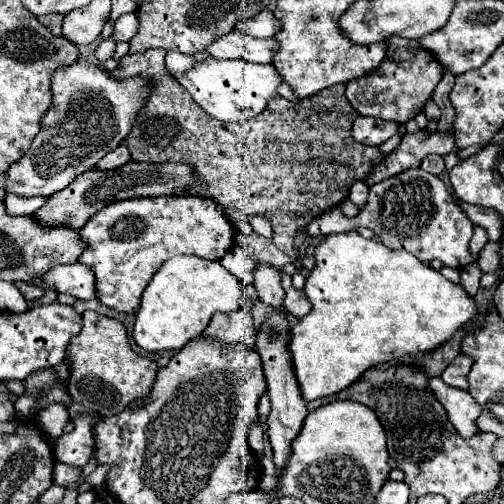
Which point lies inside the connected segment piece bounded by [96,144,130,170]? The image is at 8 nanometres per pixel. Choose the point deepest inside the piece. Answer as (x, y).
(119, 157)

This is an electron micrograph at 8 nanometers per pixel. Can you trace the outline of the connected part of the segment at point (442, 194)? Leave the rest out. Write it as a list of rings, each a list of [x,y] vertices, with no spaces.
[[[422,168],[400,172],[388,180],[370,186],[368,204],[354,220],[346,218],[340,208],[334,208],[332,212],[314,220],[312,226],[308,226],[308,234],[320,238],[320,234],[334,234],[350,228],[356,230],[360,226],[370,228],[384,246],[392,250],[402,248],[414,254],[424,264],[432,262],[434,258],[440,260],[444,266],[452,268],[462,268],[474,262],[468,252],[468,242],[474,230],[472,220],[468,220],[464,210],[456,204],[456,200],[452,200],[452,194],[448,192],[446,184],[438,176]]]

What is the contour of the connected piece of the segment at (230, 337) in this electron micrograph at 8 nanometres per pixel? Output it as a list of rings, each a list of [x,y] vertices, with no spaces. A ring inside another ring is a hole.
[[[240,306],[238,310],[234,310],[230,314],[216,312],[212,316],[210,326],[202,334],[208,338],[216,338],[224,344],[228,344],[228,342],[230,344],[246,344],[250,348],[254,348],[254,342],[256,342],[254,320],[246,306]]]

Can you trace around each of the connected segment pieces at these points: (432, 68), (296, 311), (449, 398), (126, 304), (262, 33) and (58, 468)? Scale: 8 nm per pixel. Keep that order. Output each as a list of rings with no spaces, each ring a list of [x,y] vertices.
[[[392,36],[386,40],[388,52],[382,64],[370,74],[346,84],[346,98],[356,108],[360,116],[372,116],[378,120],[392,120],[396,124],[406,124],[414,120],[426,106],[436,84],[440,82],[444,68],[426,54],[414,40],[400,40]]]
[[[282,274],[282,284],[284,284],[284,290],[286,290],[284,306],[286,306],[286,310],[288,310],[292,316],[302,318],[302,316],[306,316],[306,314],[310,312],[312,304],[310,304],[310,300],[306,298],[304,290],[296,290],[292,284],[288,284],[290,280],[292,280],[292,278],[290,278],[288,274]]]
[[[430,378],[428,388],[436,394],[440,404],[446,408],[450,422],[458,430],[460,436],[470,438],[478,432],[476,428],[476,418],[480,416],[480,404],[472,400],[472,396],[460,388],[446,386],[442,378]]]
[[[158,196],[130,198],[100,210],[80,230],[88,248],[78,262],[90,266],[98,280],[98,298],[118,312],[134,312],[154,272],[172,256],[190,254],[220,260],[234,244],[234,228],[208,198]]]
[[[262,10],[254,18],[244,18],[236,30],[254,38],[272,38],[280,30],[280,20],[270,10]]]
[[[56,462],[56,466],[54,466],[54,484],[70,486],[78,478],[80,478],[80,468],[72,468],[72,466],[66,466],[62,462]]]

